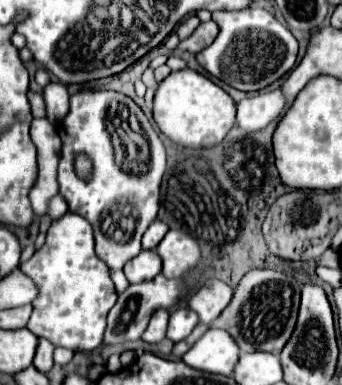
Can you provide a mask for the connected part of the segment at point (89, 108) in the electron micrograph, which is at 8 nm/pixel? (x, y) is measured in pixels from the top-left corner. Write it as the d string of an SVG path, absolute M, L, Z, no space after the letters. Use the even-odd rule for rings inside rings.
M78 91L70 97L70 109L66 117L58 123L58 135L62 139L58 183L60 195L64 197L68 211L82 215L94 229L96 255L110 267L122 269L126 261L136 257L142 247L140 239L148 225L156 219L160 201L160 181L166 171L166 149L154 129L148 131L150 143L150 167L144 173L122 171L116 165L116 155L112 147L112 137L106 129L106 113L110 101L120 97L116 91ZM86 153L94 163L92 179L84 181L74 171L74 155Z

